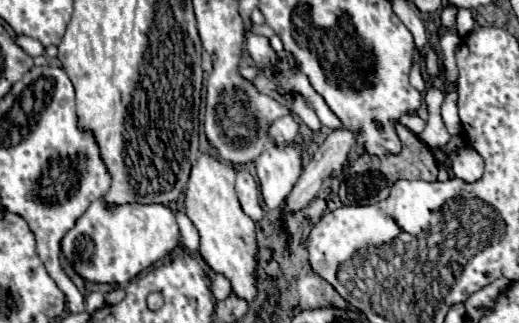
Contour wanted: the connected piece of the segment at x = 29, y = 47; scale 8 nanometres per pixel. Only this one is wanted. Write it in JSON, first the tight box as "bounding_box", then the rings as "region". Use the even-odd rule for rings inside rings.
{"bounding_box":[16,36,44,58],"region":[[[18,36],[18,38],[16,38],[16,44],[18,44],[26,54],[30,54],[32,58],[36,58],[36,56],[42,56],[42,54],[44,54],[44,46],[42,46],[38,40],[34,40],[34,38]]]}

